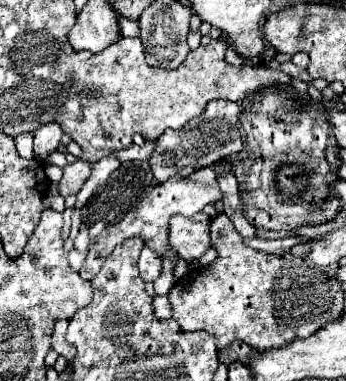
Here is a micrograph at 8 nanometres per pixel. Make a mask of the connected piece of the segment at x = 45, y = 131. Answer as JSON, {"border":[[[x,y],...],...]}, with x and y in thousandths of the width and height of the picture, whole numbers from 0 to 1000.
{"border":[[[168,323],[116,328],[98,344],[98,412],[110,423],[127,423],[133,428],[139,407],[168,391],[173,365],[179,365],[179,339],[173,339]]]}

